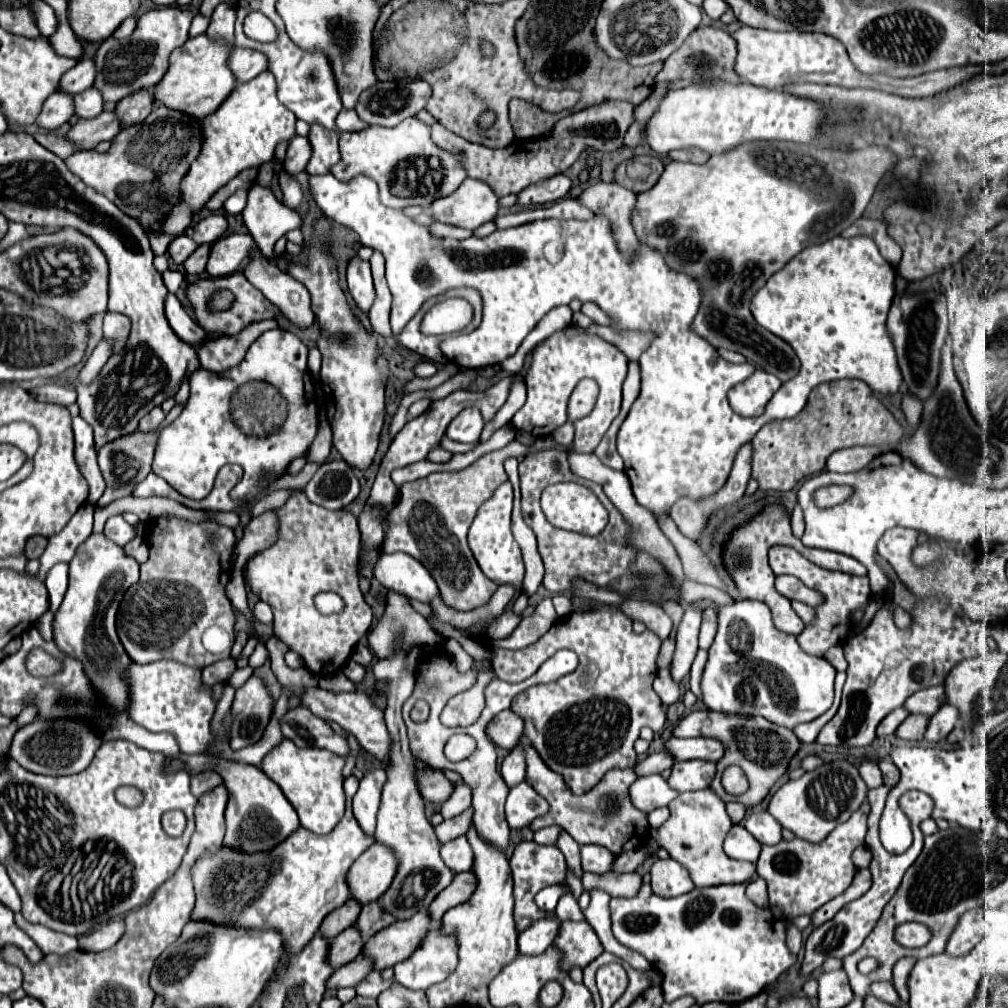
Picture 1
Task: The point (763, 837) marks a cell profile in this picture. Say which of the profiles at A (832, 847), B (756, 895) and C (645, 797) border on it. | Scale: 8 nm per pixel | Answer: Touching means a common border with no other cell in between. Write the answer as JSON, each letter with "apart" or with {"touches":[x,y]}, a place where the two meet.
{"A":{"touches":[772,844]},"B":"apart","C":"apart"}

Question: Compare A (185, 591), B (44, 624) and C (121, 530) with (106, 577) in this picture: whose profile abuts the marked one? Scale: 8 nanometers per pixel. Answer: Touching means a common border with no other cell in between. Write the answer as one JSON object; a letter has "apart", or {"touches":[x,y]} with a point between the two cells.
{"A":{"touches":[117,612]},"B":{"touches":[52,624]},"C":{"touches":[111,540]}}

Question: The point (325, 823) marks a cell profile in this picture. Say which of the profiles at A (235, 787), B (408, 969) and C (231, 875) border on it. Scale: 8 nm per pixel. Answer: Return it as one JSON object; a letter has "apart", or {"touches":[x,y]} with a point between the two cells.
{"A":{"touches":[282,794]},"B":"apart","C":{"touches":[337,822]}}

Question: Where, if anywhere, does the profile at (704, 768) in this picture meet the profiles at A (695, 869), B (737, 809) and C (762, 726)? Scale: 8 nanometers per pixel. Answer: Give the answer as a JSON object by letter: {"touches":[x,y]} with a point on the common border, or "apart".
{"A":{"touches":[694,791]},"B":"apart","C":{"touches":[714,775]}}

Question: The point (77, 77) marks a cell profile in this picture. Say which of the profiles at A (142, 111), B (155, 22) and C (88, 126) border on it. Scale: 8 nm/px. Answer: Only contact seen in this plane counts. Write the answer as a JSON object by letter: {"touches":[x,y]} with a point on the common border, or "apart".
{"A":"apart","B":{"touches":[96,70]},"C":"apart"}

